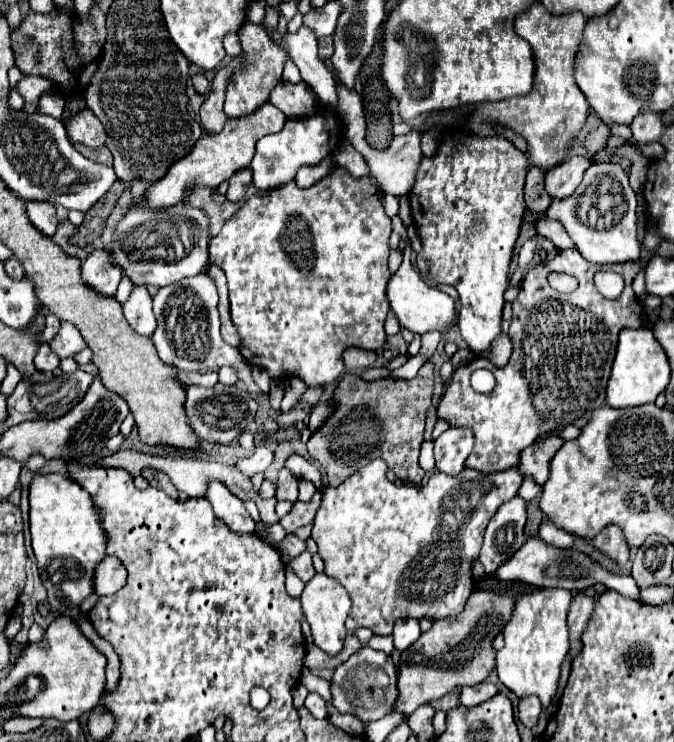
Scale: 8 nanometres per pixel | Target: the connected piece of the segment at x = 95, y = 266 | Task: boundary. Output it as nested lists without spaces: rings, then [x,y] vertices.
[[[103,248],[93,250],[81,266],[81,276],[87,286],[105,296],[115,296],[115,290],[121,282],[123,270],[117,264],[111,264],[111,254]]]

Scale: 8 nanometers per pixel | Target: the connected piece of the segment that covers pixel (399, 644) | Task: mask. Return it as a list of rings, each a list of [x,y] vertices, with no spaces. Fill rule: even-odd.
[[[401,618],[399,622],[395,622],[393,640],[395,640],[395,648],[397,650],[407,650],[413,642],[417,642],[419,636],[421,636],[419,620],[415,620],[415,618]]]

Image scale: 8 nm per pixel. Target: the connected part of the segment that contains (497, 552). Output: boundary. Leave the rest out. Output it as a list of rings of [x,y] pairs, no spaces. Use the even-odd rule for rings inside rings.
[[[515,496],[509,502],[505,502],[489,520],[483,536],[483,548],[479,554],[479,560],[487,574],[495,574],[497,566],[511,558],[511,554],[515,554],[519,546],[523,546],[525,520],[527,508],[521,496]]]

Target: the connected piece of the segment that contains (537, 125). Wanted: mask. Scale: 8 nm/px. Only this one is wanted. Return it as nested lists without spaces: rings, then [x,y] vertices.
[[[535,2],[527,12],[519,14],[515,20],[515,32],[531,44],[535,58],[535,82],[531,94],[499,102],[479,102],[473,106],[473,110],[467,112],[461,128],[479,138],[503,136],[499,126],[511,130],[515,136],[527,142],[527,164],[537,166],[541,172],[547,172],[565,160],[589,114],[587,100],[573,78],[573,62],[583,40],[583,30],[585,18],[581,14],[555,18],[541,8],[541,2]]]

